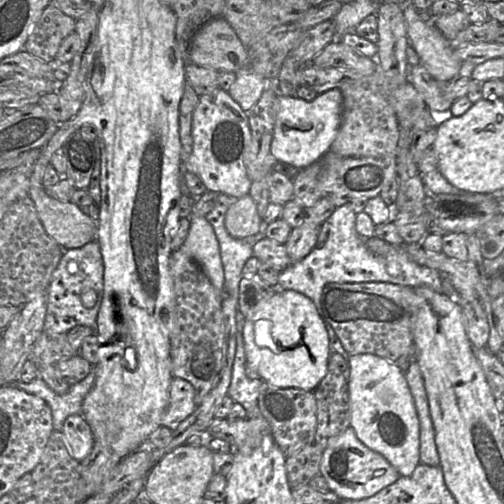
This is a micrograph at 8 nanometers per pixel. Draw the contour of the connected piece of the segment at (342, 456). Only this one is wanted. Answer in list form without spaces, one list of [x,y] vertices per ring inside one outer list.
[[[350,426],[323,450],[319,470],[329,490],[341,500],[369,498],[400,477],[398,471],[381,454],[371,450],[357,438]]]

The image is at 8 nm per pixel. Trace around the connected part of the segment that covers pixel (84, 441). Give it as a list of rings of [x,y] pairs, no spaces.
[[[81,415],[68,416],[63,424],[62,433],[71,456],[78,462],[85,459],[94,445],[90,426]]]

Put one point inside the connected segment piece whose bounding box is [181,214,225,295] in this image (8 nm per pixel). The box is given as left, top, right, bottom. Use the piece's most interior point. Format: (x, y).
(201, 244)

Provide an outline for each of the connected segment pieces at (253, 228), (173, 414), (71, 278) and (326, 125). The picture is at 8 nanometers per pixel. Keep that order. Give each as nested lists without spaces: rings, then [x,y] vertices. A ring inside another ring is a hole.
[[[248,194],[237,198],[229,207],[225,226],[227,231],[237,239],[243,239],[265,233],[261,218],[253,198]]]
[[[173,377],[169,388],[168,406],[161,418],[161,425],[174,431],[195,409],[194,387],[182,378]]]
[[[96,235],[96,238],[80,248],[65,249],[48,287],[43,331],[47,334],[67,334],[76,326],[87,326],[92,328],[95,333],[103,290],[104,262]],[[89,289],[94,289],[97,292],[96,304],[92,308],[84,307],[81,302],[82,293]]]
[[[330,89],[312,101],[295,96],[277,95],[275,102],[275,126],[271,153],[277,161],[304,169],[318,161],[331,149],[339,132],[343,111],[343,95],[340,89]]]

